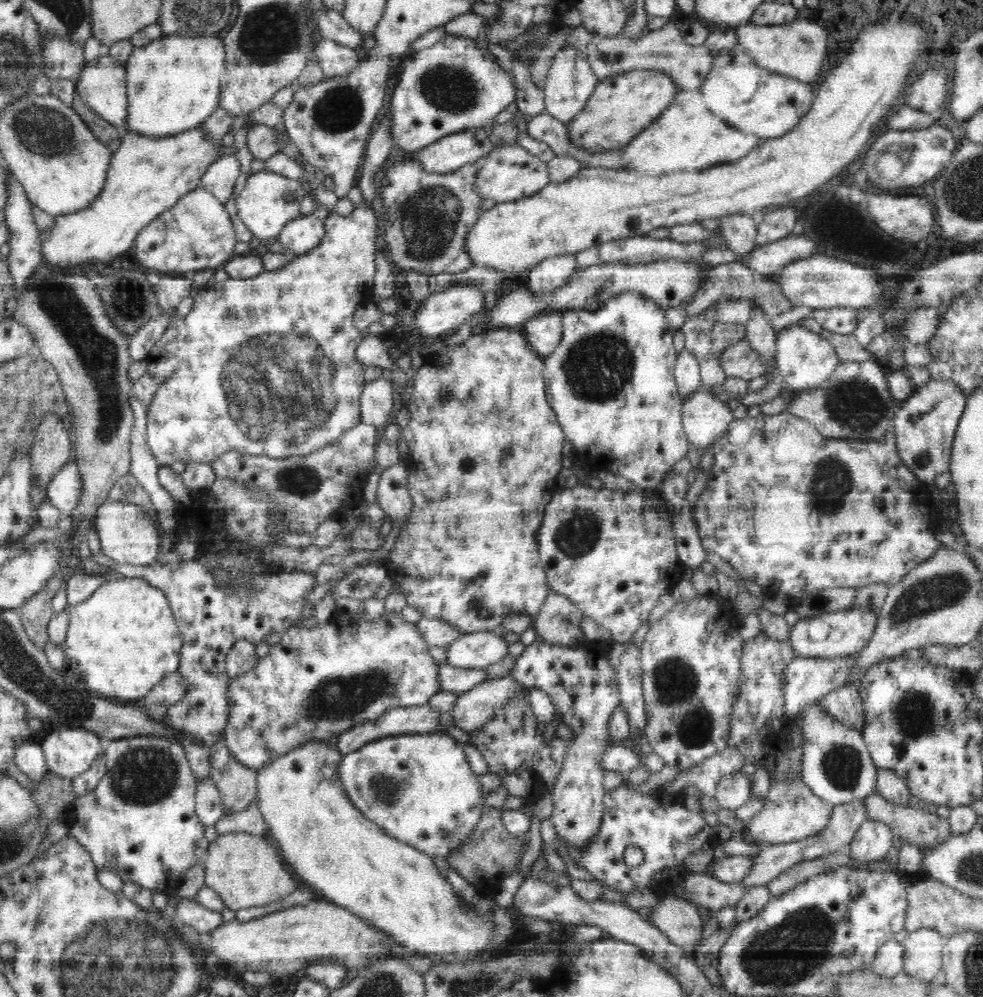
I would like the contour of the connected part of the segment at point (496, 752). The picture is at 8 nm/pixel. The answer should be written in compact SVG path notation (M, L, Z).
M526 689L524 694L510 698L502 708L498 708L482 729L472 732L470 741L483 754L489 767L488 773L501 776L501 784L509 796L518 796L528 801L530 807L544 794L552 794L553 786L564 768L568 748L568 742L558 737L546 743L543 737L545 729L546 723L538 723L535 719Z

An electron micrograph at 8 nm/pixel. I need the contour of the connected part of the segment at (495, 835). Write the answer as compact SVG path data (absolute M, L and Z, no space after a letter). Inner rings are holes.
M484 808L480 820L470 834L470 838L448 856L448 863L452 869L458 872L468 883L479 892L488 892L497 890L497 884L503 882L503 879L510 876L516 868L523 854L520 853L523 839L511 835L502 824L503 810L498 808Z

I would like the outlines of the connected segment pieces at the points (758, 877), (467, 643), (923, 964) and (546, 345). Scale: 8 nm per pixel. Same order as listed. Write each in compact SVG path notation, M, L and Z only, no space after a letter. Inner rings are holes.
M854 800L850 804L838 804L834 806L832 818L820 833L814 836L807 836L802 840L790 841L780 844L765 844L760 848L759 853L753 857L754 866L750 870L750 876L742 878L741 884L746 887L752 886L768 886L770 880L774 880L776 876L780 876L782 872L786 872L788 868L792 868L798 861L807 863L808 859L820 858L829 854L842 851L848 848L858 827L866 820L867 809L865 800Z
M499 631L462 633L446 649L446 662L456 668L486 669L509 652L509 642Z
M930 928L909 932L904 945L904 973L918 981L936 981L942 971L943 944L946 938Z
M548 311L546 314L530 318L521 327L532 350L541 358L550 356L558 346L563 336L563 313L561 311Z

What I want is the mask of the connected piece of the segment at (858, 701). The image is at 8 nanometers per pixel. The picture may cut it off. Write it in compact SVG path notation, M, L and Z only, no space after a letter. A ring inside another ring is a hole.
M856 684L835 688L821 696L818 701L831 717L840 721L845 727L854 728L859 732L864 730L862 697Z

